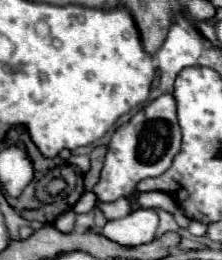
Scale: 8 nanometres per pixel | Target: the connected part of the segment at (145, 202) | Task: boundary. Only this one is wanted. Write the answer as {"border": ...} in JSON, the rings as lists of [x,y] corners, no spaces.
{"border":[[[145,192],[145,194],[139,194],[139,204],[143,208],[155,208],[155,210],[167,210],[167,212],[175,212],[177,210],[177,204],[175,200],[165,194],[165,192]]]}

